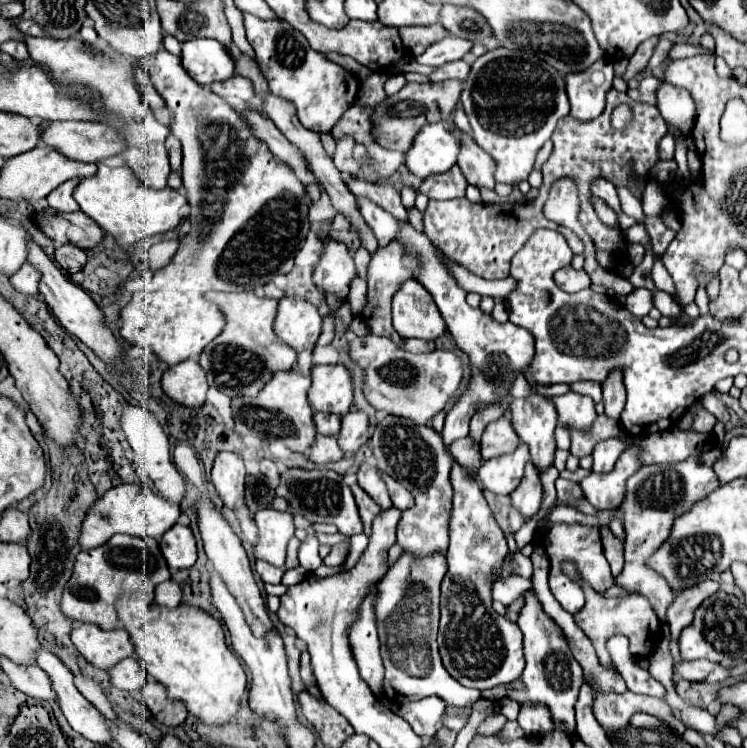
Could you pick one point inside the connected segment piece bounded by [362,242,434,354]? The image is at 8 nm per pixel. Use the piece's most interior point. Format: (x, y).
(389, 267)

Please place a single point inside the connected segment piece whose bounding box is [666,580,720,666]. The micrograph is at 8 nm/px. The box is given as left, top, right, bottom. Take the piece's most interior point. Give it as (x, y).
(680, 613)

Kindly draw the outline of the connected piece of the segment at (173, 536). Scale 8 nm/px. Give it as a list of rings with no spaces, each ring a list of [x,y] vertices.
[[[176,524],[172,530],[164,532],[160,550],[172,568],[190,568],[196,562],[196,540],[188,526]]]

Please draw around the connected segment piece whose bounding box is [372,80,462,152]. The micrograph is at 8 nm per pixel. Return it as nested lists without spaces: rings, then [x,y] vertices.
[[[446,80],[446,82],[438,82],[438,84],[406,82],[406,86],[398,94],[390,96],[386,102],[376,106],[376,110],[372,114],[372,120],[376,124],[376,134],[374,134],[376,140],[386,148],[406,152],[408,146],[412,146],[412,138],[416,138],[416,134],[420,132],[422,126],[446,118],[446,114],[456,108],[456,104],[460,100],[460,92],[462,92],[460,80]]]

